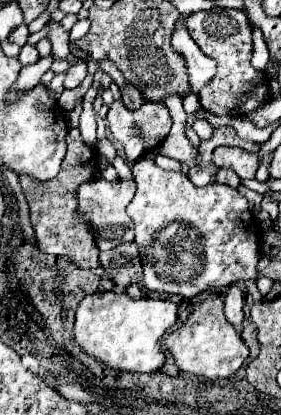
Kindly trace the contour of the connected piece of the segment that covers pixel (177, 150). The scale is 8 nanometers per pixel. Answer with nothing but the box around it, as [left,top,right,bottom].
[145,95,197,167]

